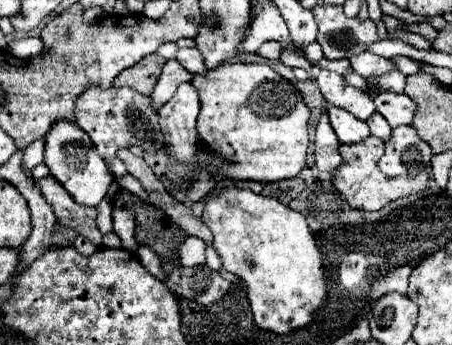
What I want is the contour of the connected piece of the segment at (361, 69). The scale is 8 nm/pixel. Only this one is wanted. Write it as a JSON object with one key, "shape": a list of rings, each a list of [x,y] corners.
{"shape":[[[370,52],[356,54],[354,58],[350,58],[350,64],[352,64],[352,68],[354,68],[360,76],[364,76],[364,78],[368,78],[368,76],[372,76],[372,74],[384,74],[384,72],[390,72],[390,70],[392,70],[392,68],[378,68],[380,60],[378,60],[376,54],[370,54]]]}

